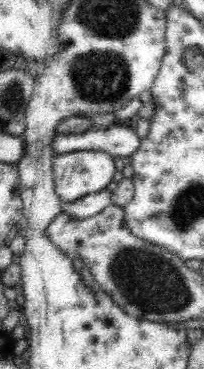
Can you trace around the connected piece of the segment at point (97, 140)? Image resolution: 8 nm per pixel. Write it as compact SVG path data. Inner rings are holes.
M115 124L109 129L92 129L77 135L56 135L52 146L56 155L73 151L103 151L111 157L130 157L140 146L136 131Z

